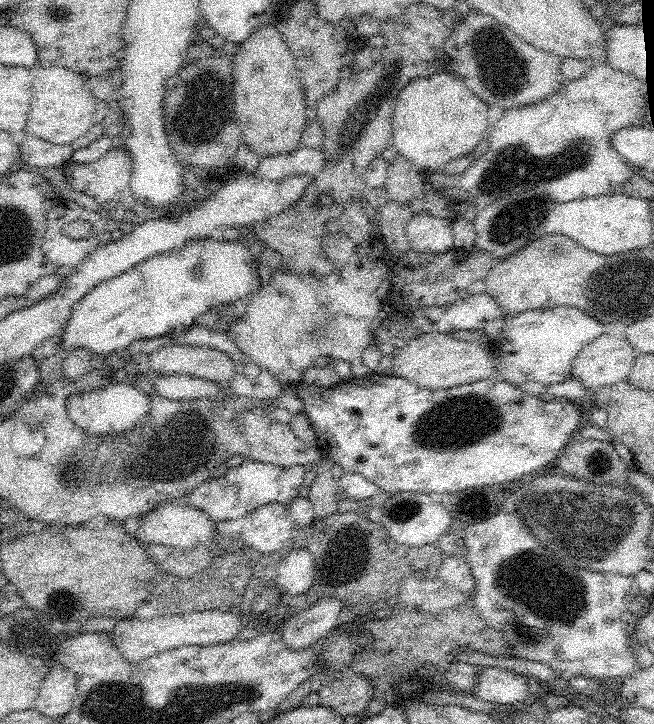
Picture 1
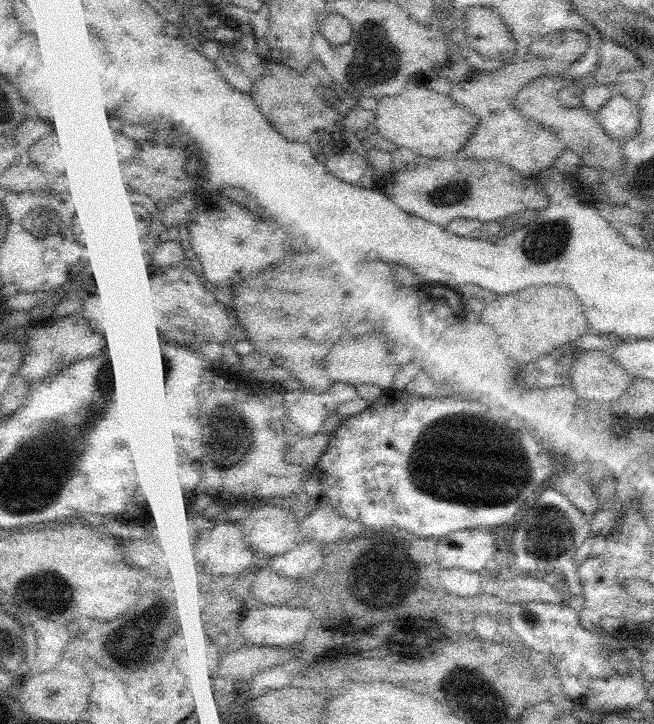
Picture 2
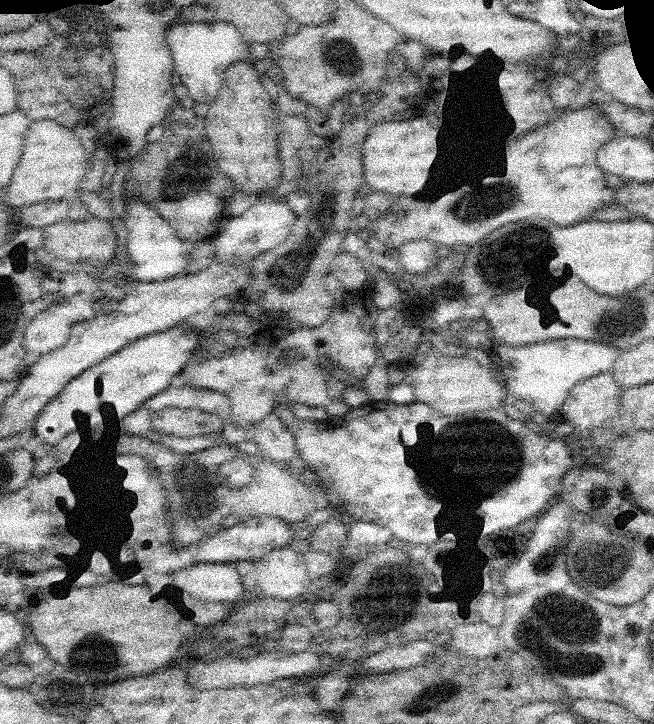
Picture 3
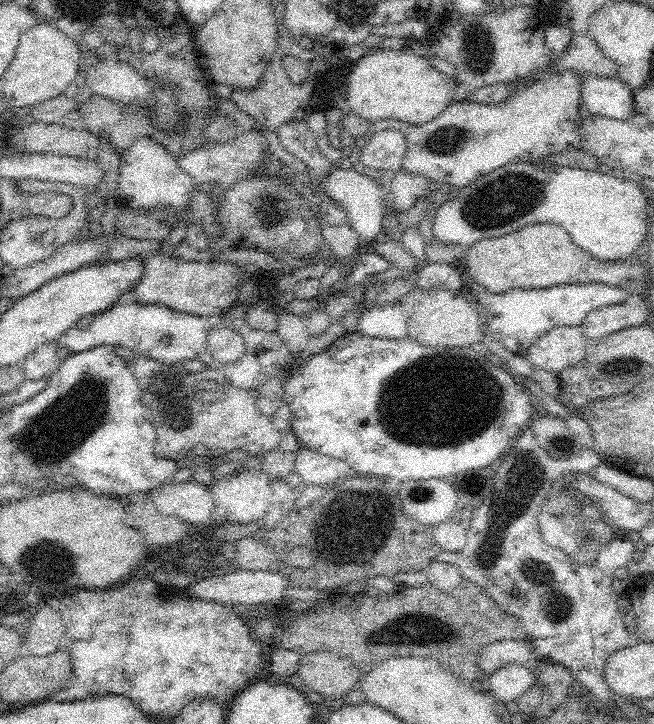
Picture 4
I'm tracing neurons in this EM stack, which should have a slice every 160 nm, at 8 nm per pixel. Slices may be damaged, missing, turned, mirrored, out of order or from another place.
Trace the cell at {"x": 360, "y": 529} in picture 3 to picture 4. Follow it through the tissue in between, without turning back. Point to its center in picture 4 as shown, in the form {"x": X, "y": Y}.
{"x": 316, "y": 470}

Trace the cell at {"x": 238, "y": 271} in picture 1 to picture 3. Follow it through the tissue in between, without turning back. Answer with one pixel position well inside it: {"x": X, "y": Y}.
{"x": 114, "y": 388}

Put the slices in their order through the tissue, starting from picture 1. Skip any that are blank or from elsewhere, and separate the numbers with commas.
1, 3, 4, 2

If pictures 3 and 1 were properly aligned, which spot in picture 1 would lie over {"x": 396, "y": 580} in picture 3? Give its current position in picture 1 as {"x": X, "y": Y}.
{"x": 364, "y": 537}

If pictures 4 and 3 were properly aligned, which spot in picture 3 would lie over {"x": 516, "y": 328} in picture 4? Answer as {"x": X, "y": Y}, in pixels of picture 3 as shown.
{"x": 540, "y": 388}

